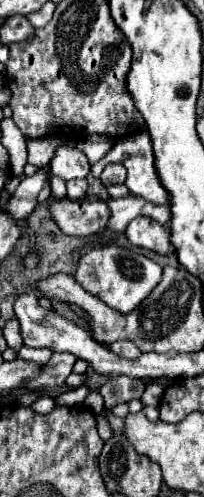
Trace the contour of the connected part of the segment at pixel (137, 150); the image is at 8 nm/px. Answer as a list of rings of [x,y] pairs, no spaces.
[[[148,131],[118,139],[106,157],[92,165],[92,175],[98,177],[108,163],[122,163],[126,167],[126,187],[132,195],[144,197],[146,201],[168,201],[166,189],[162,187],[154,165],[154,151]]]

